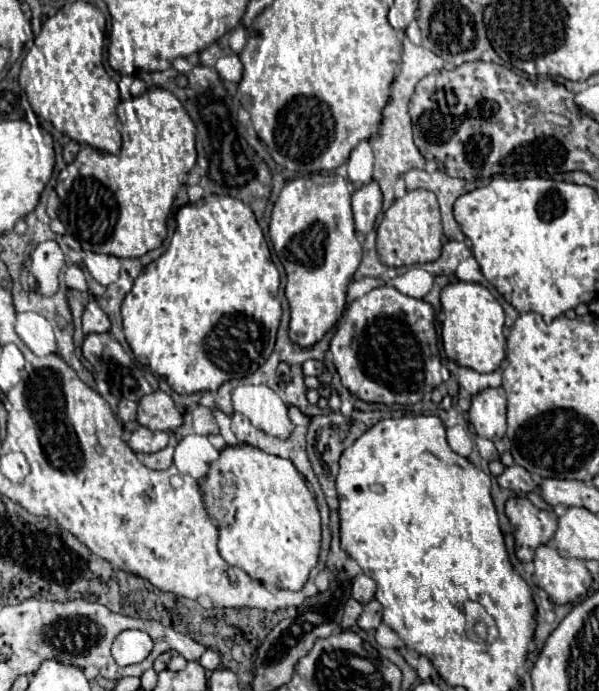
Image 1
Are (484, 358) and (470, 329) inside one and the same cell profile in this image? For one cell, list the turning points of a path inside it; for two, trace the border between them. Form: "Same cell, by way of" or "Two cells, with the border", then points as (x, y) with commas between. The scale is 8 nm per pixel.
Same cell, by way of (480, 347)

